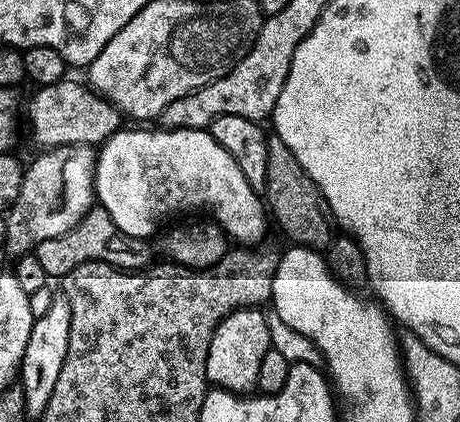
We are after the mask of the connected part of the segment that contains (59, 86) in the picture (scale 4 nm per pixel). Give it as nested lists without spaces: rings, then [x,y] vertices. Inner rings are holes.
[[[64,77],[53,85],[45,85],[38,88],[31,99],[31,104],[26,104],[25,119],[31,122],[31,135],[39,149],[50,149],[53,147],[95,147],[107,142],[107,138],[120,130],[121,113],[105,97],[101,97],[92,91],[86,82]]]

